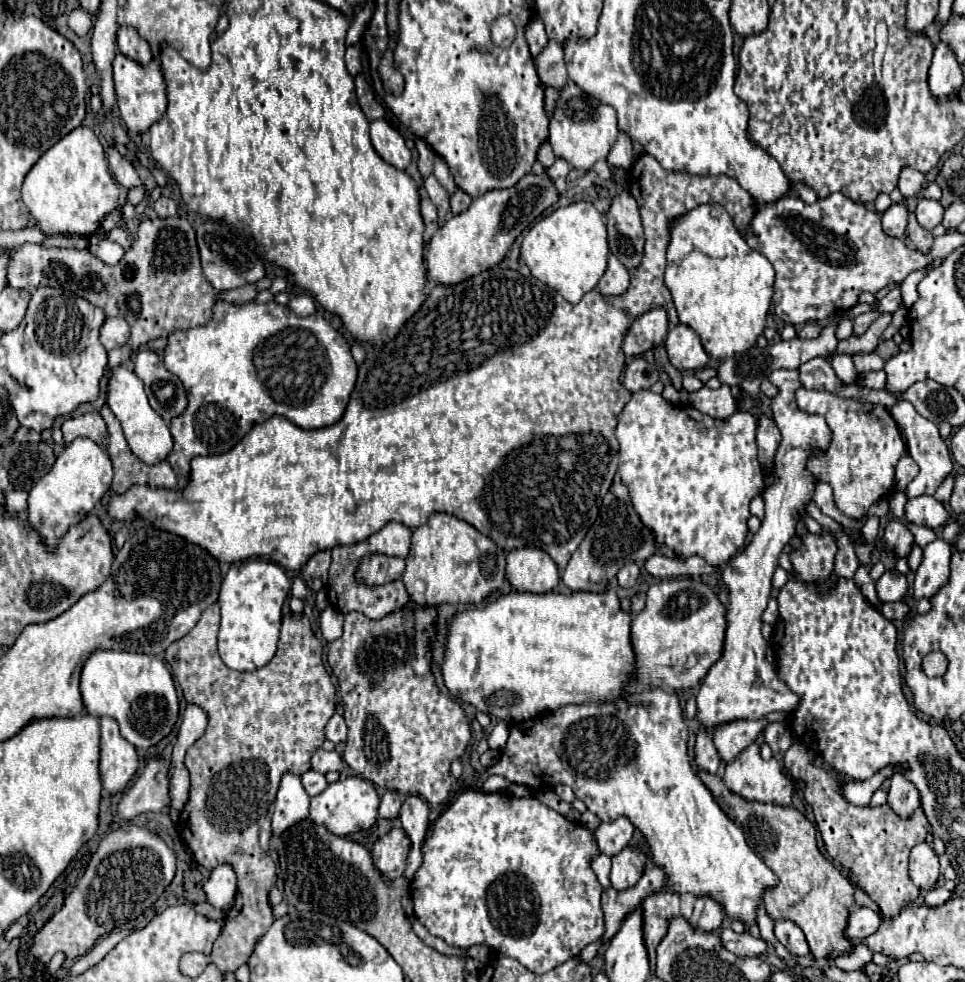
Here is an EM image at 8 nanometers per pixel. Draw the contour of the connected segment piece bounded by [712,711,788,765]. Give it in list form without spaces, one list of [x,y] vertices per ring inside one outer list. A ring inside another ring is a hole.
[[[774,711],[768,713],[762,719],[750,721],[750,719],[736,719],[736,721],[728,721],[724,725],[718,725],[712,735],[714,735],[714,743],[716,749],[722,757],[722,765],[730,763],[742,749],[746,749],[750,743],[754,743],[758,739],[758,735],[776,721],[788,721],[788,713],[784,711]]]

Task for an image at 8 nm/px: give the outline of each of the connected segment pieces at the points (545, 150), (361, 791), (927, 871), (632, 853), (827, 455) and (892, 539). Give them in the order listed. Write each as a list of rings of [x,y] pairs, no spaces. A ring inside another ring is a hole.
[[[544,141],[544,143],[542,143],[542,147],[540,147],[540,151],[538,151],[538,161],[540,161],[540,163],[546,167],[546,169],[554,165],[556,157],[554,157],[554,153],[552,153],[552,147],[548,145],[548,141]]]
[[[354,775],[354,777],[346,777],[342,781],[328,785],[324,789],[324,793],[312,797],[310,819],[318,825],[324,825],[334,835],[346,837],[350,833],[370,829],[378,821],[378,805],[380,805],[380,797],[378,797],[374,785],[370,781]]]
[[[922,841],[910,851],[910,879],[922,891],[932,889],[938,879],[938,857],[934,849]]]
[[[626,845],[620,853],[612,857],[612,871],[610,871],[612,887],[616,891],[634,887],[644,875],[644,865],[646,865],[646,855],[640,849]]]
[[[802,387],[796,391],[796,405],[804,413],[824,415],[828,421],[832,441],[824,453],[808,455],[808,469],[812,469],[816,483],[828,483],[832,487],[836,507],[846,517],[862,519],[876,501],[896,491],[894,469],[908,451],[894,417],[884,405],[868,405],[854,397],[846,399],[836,393],[806,391]]]
[[[902,521],[888,523],[888,527],[884,531],[884,541],[886,541],[888,549],[894,551],[896,557],[904,557],[904,559],[910,555],[912,545],[914,545],[914,537]]]

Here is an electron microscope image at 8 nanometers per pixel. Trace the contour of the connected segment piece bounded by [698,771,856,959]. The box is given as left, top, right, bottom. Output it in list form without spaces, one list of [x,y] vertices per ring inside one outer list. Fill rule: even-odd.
[[[698,771],[698,777],[712,791],[718,805],[732,815],[734,823],[744,831],[746,843],[764,859],[764,863],[776,873],[778,885],[766,889],[764,907],[772,919],[790,919],[806,935],[810,951],[816,959],[838,955],[850,951],[850,943],[844,937],[844,927],[848,921],[850,907],[854,905],[856,887],[828,861],[816,847],[816,827],[794,807],[746,801],[726,789],[720,775]],[[722,791],[722,797],[718,797]]]

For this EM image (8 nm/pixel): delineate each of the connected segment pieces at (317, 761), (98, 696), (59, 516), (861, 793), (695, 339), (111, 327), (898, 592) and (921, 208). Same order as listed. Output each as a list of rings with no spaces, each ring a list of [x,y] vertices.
[[[316,749],[312,753],[312,769],[320,771],[320,773],[328,773],[328,771],[340,771],[344,767],[342,757],[336,751],[324,751],[324,749]]]
[[[94,651],[88,661],[82,667],[80,677],[80,693],[84,699],[84,705],[90,715],[94,717],[114,717],[120,725],[120,735],[132,743],[136,749],[150,749],[156,743],[160,743],[174,727],[178,719],[178,695],[174,689],[172,675],[162,659],[158,659],[158,665],[152,665],[152,657],[144,653],[130,653],[130,651]]]
[[[78,437],[64,445],[52,469],[30,489],[28,497],[28,519],[32,527],[42,535],[46,545],[56,545],[60,535],[64,535],[70,525],[78,523],[94,509],[94,505],[110,489],[112,475],[112,461],[102,445],[88,437]]]
[[[888,765],[884,769],[880,769],[872,779],[868,781],[846,781],[846,785],[842,787],[842,795],[854,803],[854,805],[868,805],[870,797],[876,789],[880,789],[880,785],[884,783],[884,779],[888,779],[894,771],[906,771],[904,765]]]
[[[676,325],[674,329],[668,331],[666,351],[668,351],[670,363],[680,371],[682,369],[698,371],[706,367],[710,359],[700,343],[700,337],[686,325]]]
[[[112,317],[112,319],[106,319],[100,329],[100,343],[104,345],[106,351],[110,351],[116,347],[122,347],[128,341],[128,335],[130,335],[128,323],[122,317]]]
[[[886,571],[878,581],[876,581],[876,593],[882,603],[894,603],[904,597],[908,589],[908,581],[904,575],[898,571]]]
[[[922,199],[916,207],[916,217],[918,217],[920,225],[928,231],[932,231],[936,225],[940,225],[942,215],[944,215],[944,207],[932,199]]]

